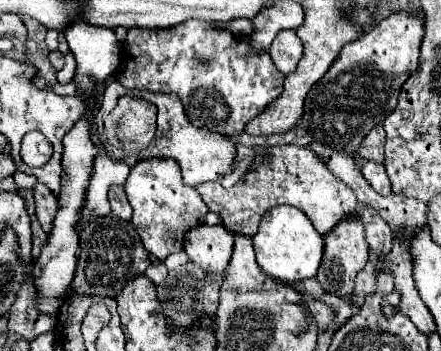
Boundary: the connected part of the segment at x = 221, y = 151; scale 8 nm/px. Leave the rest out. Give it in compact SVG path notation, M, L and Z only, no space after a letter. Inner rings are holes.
M111 78L107 82L107 88L101 96L101 106L115 106L117 100L121 96L141 96L149 102L153 102L157 106L157 118L161 120L161 142L157 142L157 146L147 148L147 156L143 158L175 158L181 166L181 174L183 174L183 182L187 186L197 186L201 182L209 182L209 180L219 180L225 174L233 172L233 164L237 160L237 148L235 142L229 136L223 136L219 132L211 132L207 128L197 128L193 126L185 112L183 112L183 104L175 94L163 94L163 92L147 92L147 90L129 90L125 86L121 86L115 78Z

